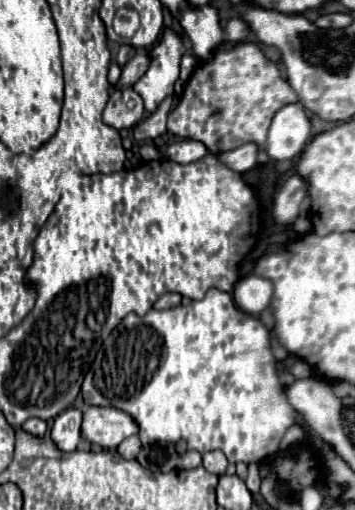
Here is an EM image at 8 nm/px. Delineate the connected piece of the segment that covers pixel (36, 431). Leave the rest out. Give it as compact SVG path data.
M29 418L27 422L23 422L21 430L25 430L31 436L43 436L47 430L47 424L41 418Z

